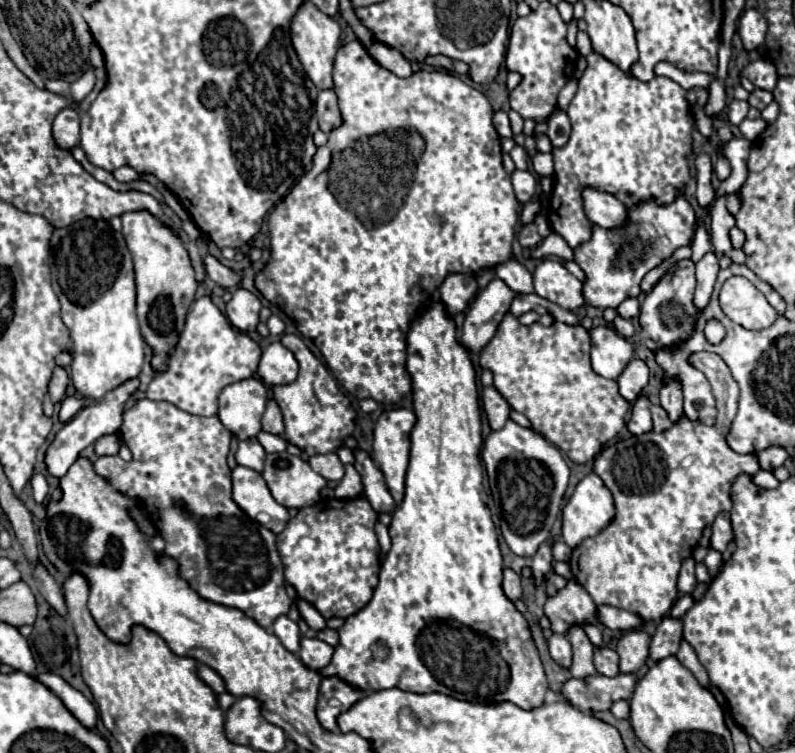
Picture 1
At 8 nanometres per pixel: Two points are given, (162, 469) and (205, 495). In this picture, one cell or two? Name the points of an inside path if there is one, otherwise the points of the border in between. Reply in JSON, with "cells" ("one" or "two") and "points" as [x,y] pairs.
{"cells":"one","points":[[172,490]]}

